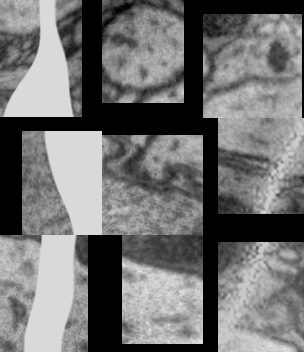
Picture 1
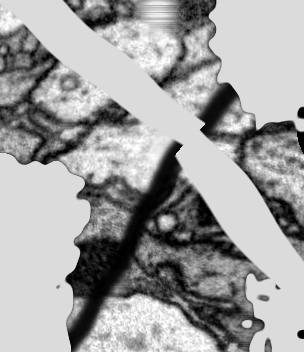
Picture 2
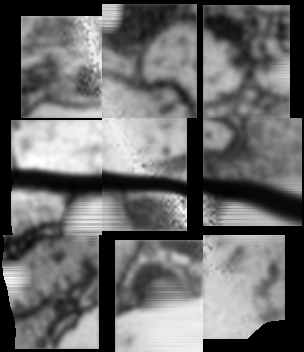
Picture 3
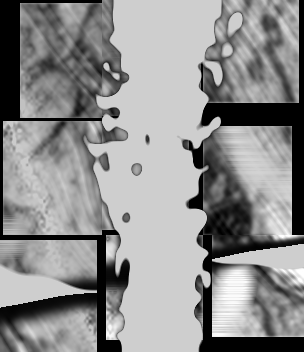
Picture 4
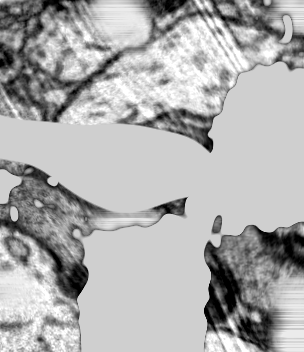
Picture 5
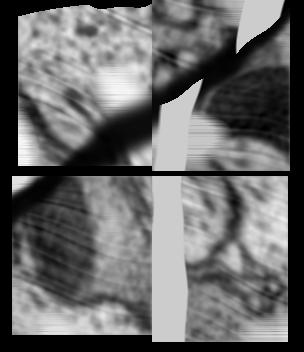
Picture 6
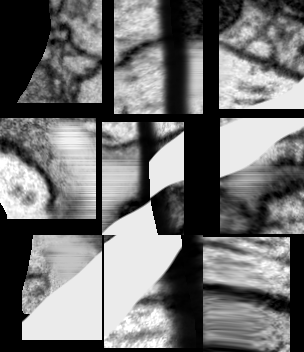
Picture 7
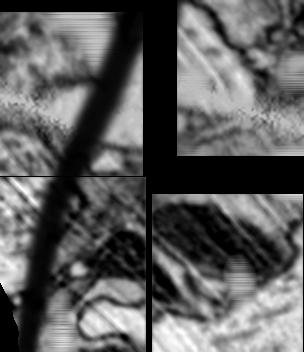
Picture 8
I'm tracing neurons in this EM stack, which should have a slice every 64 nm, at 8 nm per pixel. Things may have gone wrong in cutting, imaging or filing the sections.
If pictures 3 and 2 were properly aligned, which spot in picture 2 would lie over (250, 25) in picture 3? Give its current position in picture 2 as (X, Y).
(17, 47)

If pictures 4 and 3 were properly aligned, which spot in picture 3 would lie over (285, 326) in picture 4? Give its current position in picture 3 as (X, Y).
(21, 335)

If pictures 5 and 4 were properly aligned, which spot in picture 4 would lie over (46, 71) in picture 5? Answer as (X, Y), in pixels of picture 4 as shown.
(69, 70)

